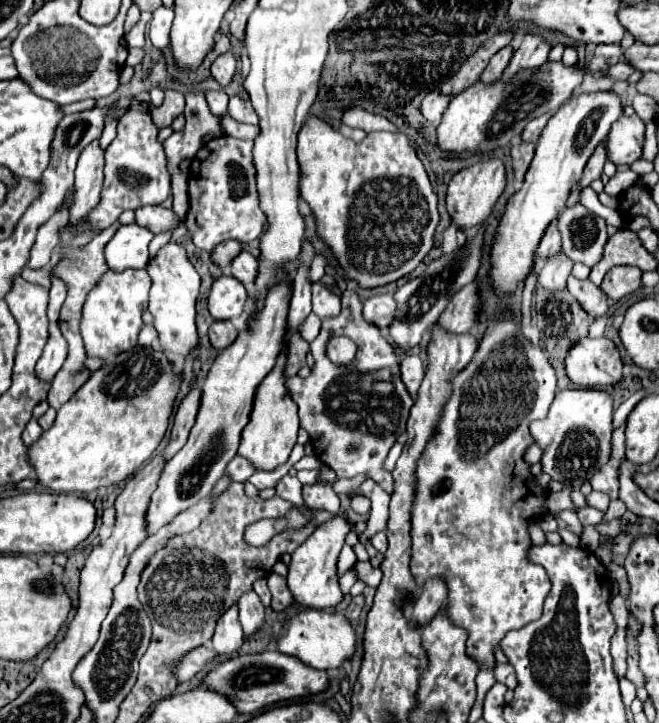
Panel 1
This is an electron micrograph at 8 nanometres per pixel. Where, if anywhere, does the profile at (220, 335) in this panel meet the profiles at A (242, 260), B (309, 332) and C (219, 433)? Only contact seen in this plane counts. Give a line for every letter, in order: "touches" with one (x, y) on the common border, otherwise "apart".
A: apart
B: apart
C: touches (231, 343)

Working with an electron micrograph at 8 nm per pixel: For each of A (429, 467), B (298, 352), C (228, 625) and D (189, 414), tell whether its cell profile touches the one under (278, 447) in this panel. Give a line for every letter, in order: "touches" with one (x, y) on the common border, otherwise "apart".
A: apart
B: touches (286, 359)
C: apart
D: apart

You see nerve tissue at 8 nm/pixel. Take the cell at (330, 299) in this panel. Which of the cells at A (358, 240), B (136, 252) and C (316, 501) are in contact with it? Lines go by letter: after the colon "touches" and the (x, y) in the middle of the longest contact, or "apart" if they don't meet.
A: apart
B: apart
C: apart

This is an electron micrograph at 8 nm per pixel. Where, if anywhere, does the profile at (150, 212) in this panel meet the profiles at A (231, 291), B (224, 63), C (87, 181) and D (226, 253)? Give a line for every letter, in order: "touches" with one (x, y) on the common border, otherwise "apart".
A: apart
B: apart
C: apart
D: apart

